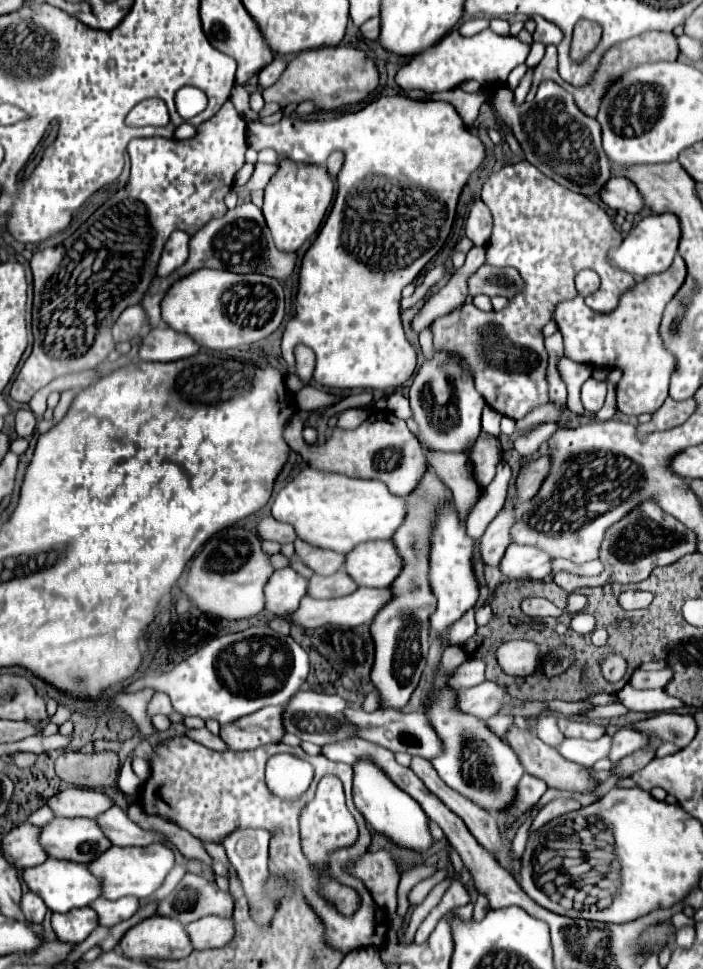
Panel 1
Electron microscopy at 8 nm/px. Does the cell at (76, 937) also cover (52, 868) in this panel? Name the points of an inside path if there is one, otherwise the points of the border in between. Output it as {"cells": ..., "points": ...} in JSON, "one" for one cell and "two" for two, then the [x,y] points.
{"cells":"two","points":[[53,912],[68,913],[69,911],[71,911],[71,909],[85,908],[89,906]]}

